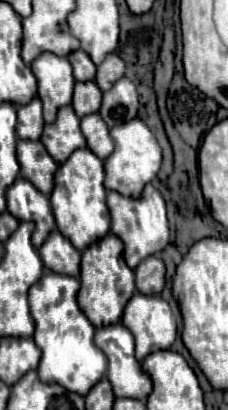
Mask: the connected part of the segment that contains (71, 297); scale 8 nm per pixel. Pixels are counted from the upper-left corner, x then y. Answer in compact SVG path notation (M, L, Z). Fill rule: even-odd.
M46 272L30 292L32 318L36 324L34 342L42 352L38 376L46 384L60 384L76 394L86 394L104 374L108 360L104 352L94 344L94 326L84 316L76 302L76 294L80 290L80 280L74 276L60 276L54 272Z

